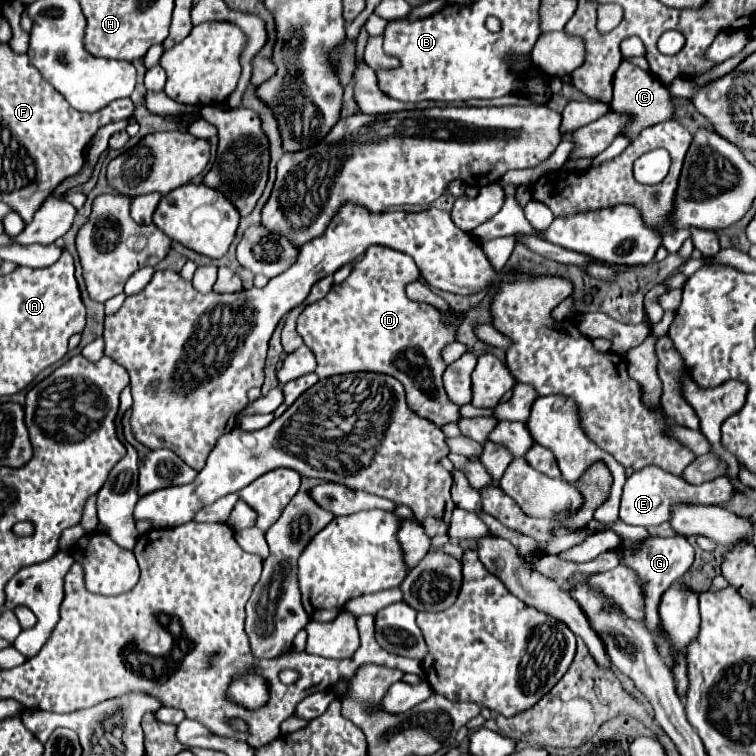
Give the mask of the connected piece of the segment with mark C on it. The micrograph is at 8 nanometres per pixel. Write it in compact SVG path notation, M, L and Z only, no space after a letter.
M623 60L619 70L615 72L615 84L613 84L613 100L611 100L611 109L617 113L627 113L633 116L633 120L627 128L625 134L631 138L637 138L639 132L647 126L671 120L673 116L673 104L671 104L671 96L665 90L665 86L651 74L643 72L639 66L635 66L633 62Z

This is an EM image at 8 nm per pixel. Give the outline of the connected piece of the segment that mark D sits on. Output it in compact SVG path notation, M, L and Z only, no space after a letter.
M379 244L369 246L365 250L365 256L353 264L353 270L345 282L333 284L329 294L323 300L307 306L299 314L297 332L315 354L317 361L315 374L319 378L329 378L329 376L345 374L345 372L365 372L365 370L395 376L405 386L409 408L433 420L437 426L443 426L447 422L459 420L459 406L453 406L449 398L445 398L443 380L441 380L445 372L445 362L441 360L441 354L439 354L445 344L455 340L455 328L449 324L443 324L439 312L433 306L411 302L405 296L405 286L415 280L419 280L419 270L413 258Z

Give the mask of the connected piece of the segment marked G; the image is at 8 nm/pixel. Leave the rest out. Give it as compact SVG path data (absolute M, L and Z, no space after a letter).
M671 536L671 538L649 538L647 542L639 544L639 552L633 556L629 554L629 550L623 550L625 558L623 564L629 566L631 570L635 570L641 578L641 582L645 582L645 604L647 604L647 614L645 614L645 626L649 630L659 630L657 626L657 602L661 600L661 594L677 580L681 578L693 564L693 556L695 550L689 544L689 540L685 536Z

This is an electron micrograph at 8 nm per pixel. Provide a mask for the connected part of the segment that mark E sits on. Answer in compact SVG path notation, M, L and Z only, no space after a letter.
M647 466L643 470L633 472L633 476L627 478L625 488L623 488L623 498L621 498L621 512L619 518L625 524L631 526L657 526L661 522L669 520L669 508L677 502L693 502L693 504L719 504L719 502L727 502L733 494L733 484L729 482L729 478L719 476L715 480L703 482L699 486L689 486L683 478L673 476L669 472L663 472L657 466Z

